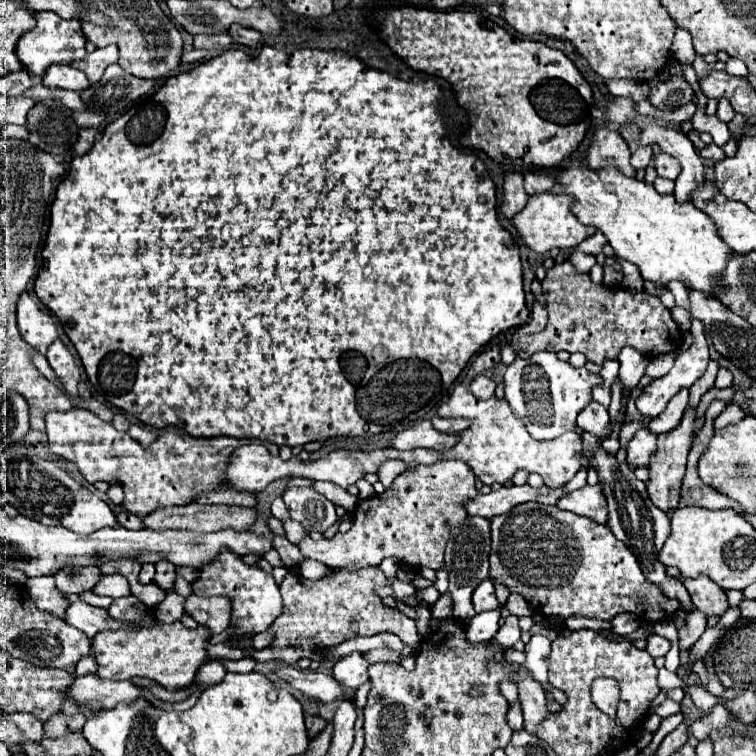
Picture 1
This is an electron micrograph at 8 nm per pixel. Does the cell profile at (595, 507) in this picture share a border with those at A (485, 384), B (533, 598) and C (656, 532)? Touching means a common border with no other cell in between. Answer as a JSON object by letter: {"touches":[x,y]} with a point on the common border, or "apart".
{"A":"apart","B":{"touches":[580,515]},"C":{"touches":[606,502]}}

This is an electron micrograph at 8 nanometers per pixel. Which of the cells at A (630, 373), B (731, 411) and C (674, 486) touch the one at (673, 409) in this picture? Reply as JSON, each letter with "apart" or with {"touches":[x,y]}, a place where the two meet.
{"A":"apart","B":"apart","C":{"touches":[676,426]}}

